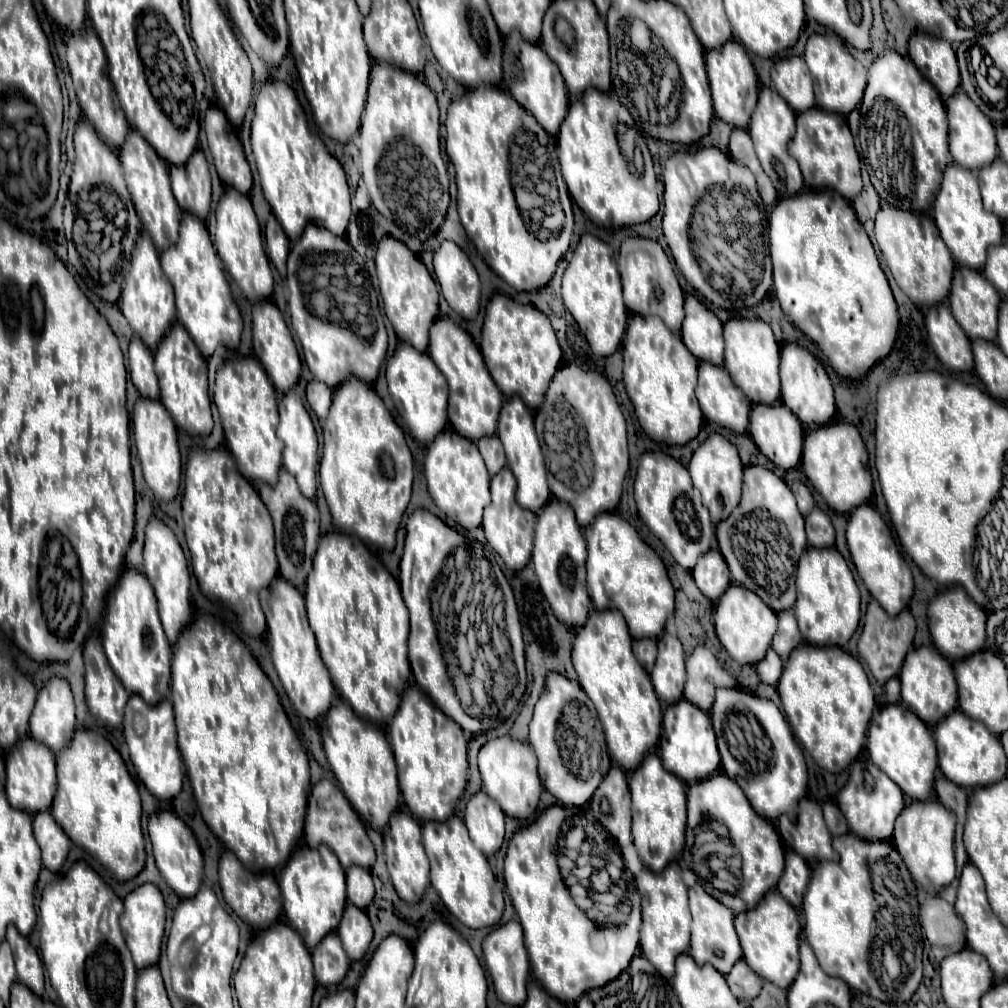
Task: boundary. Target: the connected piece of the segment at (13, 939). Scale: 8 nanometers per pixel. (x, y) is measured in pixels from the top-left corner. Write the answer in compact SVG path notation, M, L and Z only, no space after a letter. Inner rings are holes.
M13 924L7 928L7 940L13 948L17 978L37 996L43 994L43 962L31 942L17 932Z

